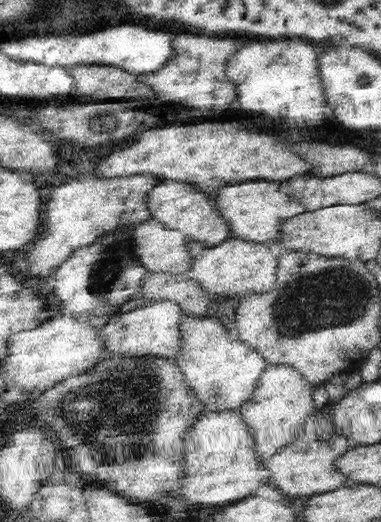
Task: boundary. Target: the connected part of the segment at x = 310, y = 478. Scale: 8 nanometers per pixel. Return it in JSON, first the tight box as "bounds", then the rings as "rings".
{"bounds":[264,412,350,500],"rings":[[[320,412],[304,420],[300,436],[292,444],[282,448],[278,454],[268,458],[264,462],[264,470],[270,476],[270,486],[278,488],[284,496],[290,496],[292,500],[298,496],[318,496],[336,490],[340,484],[346,484],[344,476],[334,468],[336,458],[342,456],[346,450],[350,450],[348,440],[344,436],[334,434],[330,418]]]}

